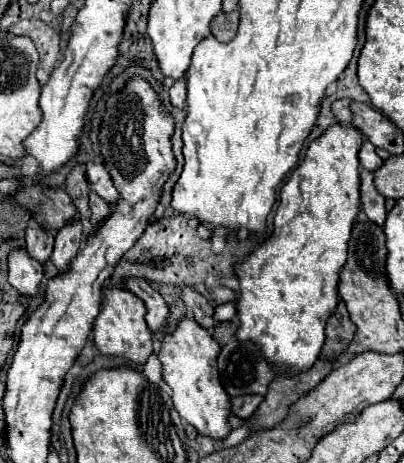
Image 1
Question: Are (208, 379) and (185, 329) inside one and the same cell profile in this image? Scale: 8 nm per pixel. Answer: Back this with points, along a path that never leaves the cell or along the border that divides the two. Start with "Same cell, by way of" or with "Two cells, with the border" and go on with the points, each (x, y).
Same cell, by way of (182, 344)

